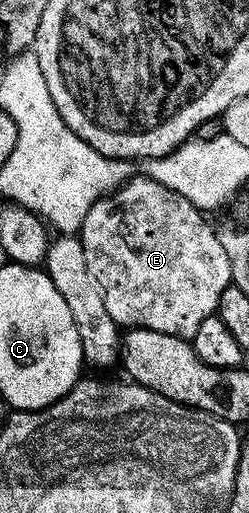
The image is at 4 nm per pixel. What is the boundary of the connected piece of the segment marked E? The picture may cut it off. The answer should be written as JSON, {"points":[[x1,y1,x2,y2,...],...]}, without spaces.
{"points":[[141,175,131,176,130,180,125,181,119,189,114,190,106,197,100,198,92,207,92,211,88,211,88,215,84,215,84,223,80,230,80,240,84,247,84,259,88,263,88,271,92,271,92,279,96,279,98,292,104,299,104,307,108,311,108,315,112,315,112,319,118,326,151,329,152,331,160,331,164,335,176,335,177,337,192,339,196,335,200,323,204,323,204,319,215,316,219,312,218,304,221,303,226,288,229,290,232,285,230,264,215,226,210,226,202,217,205,217,203,210,198,209,192,203,188,203,188,199,184,199,184,195,176,195,176,191,168,191,168,187]]}

